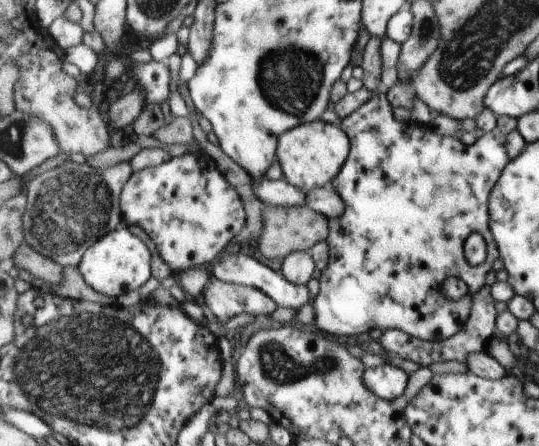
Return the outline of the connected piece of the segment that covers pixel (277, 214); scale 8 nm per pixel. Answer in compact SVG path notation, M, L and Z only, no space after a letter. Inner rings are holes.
M266 205L263 208L263 234L259 238L261 253L267 258L287 259L287 256L298 251L310 251L319 242L327 241L331 233L329 217L315 212L309 206L273 207Z

